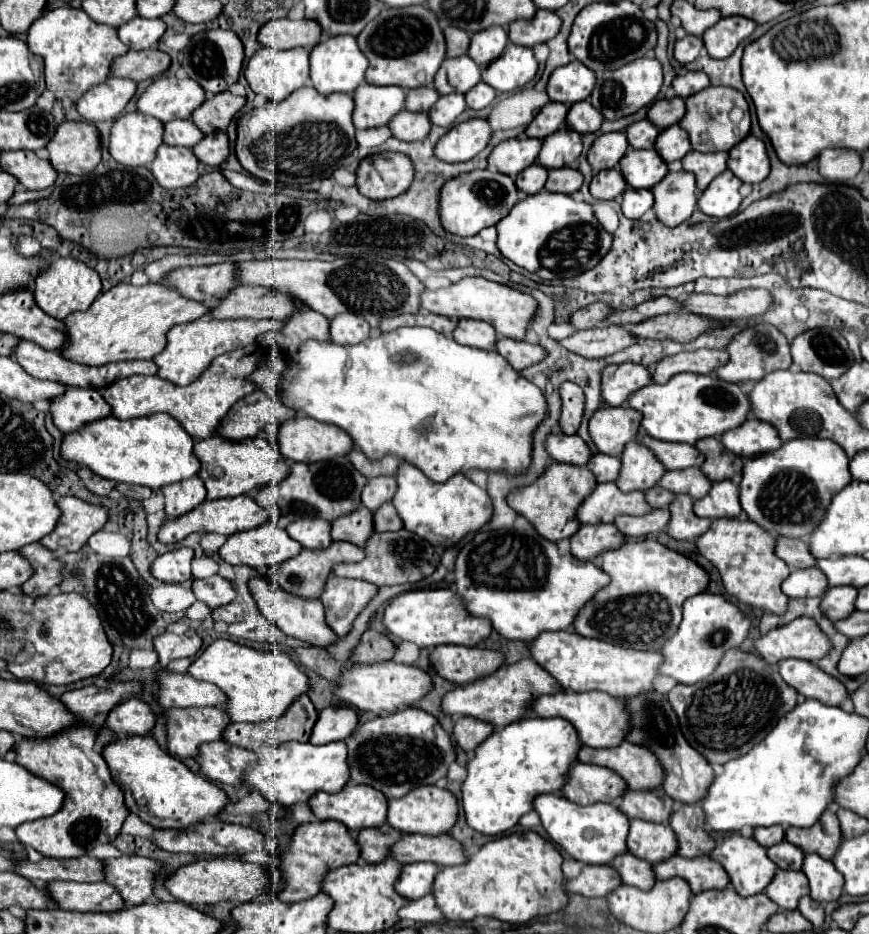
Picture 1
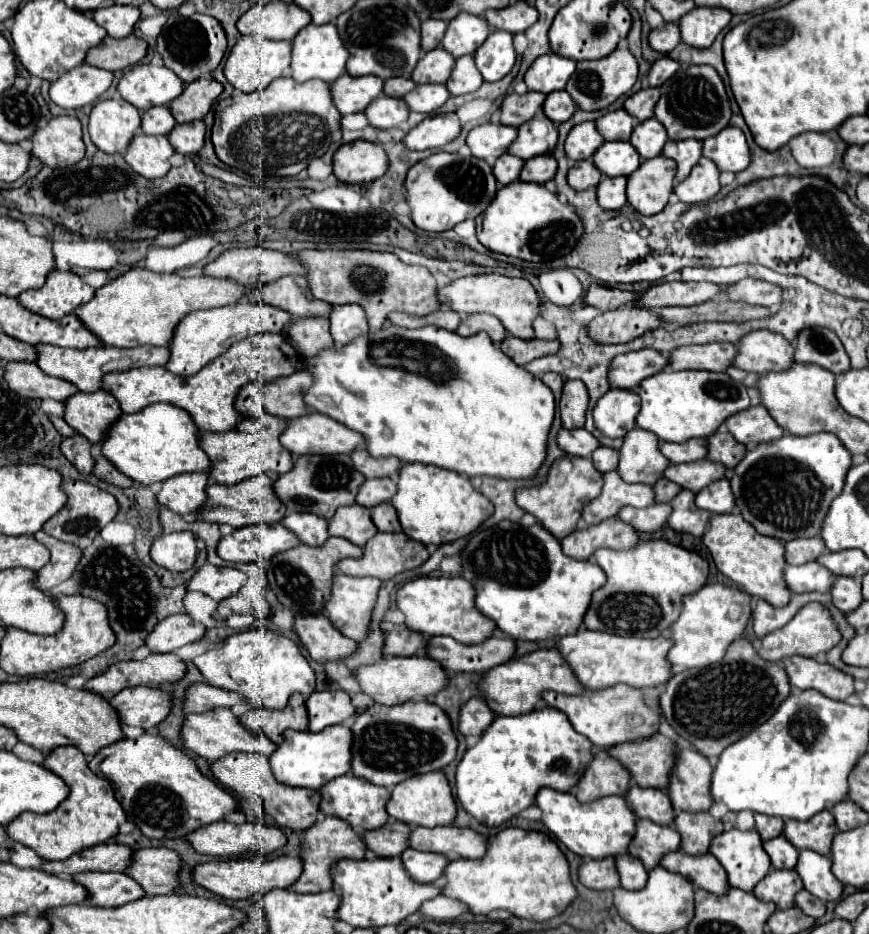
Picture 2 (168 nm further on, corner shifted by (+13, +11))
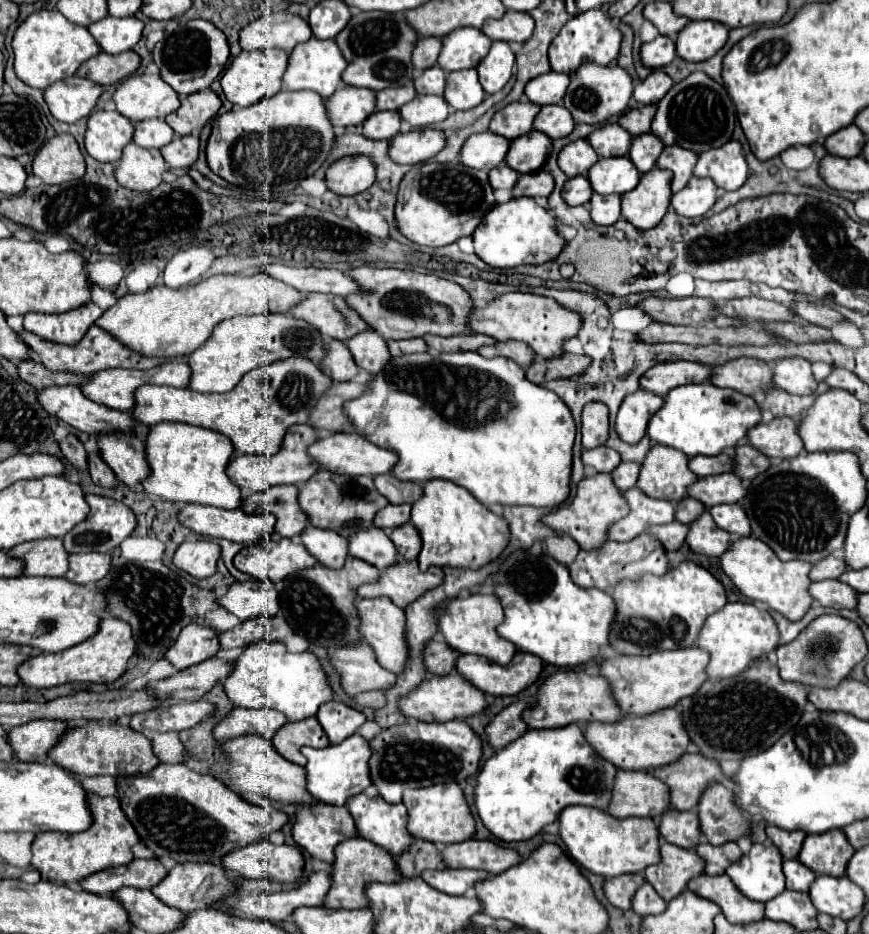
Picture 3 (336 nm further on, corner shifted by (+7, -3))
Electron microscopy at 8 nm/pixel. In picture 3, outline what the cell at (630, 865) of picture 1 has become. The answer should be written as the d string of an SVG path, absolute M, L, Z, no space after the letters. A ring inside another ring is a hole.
M650 882L642 884L638 888L638 892L632 898L632 908L636 914L640 916L648 916L648 914L660 914L666 908L666 902L656 894L656 890L650 886Z

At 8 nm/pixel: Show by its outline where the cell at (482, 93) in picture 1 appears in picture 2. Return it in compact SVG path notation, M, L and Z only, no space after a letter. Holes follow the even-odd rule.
M460 56L452 68L452 74L446 82L446 88L452 96L462 96L462 94L476 92L482 82L484 82L484 78L476 68L474 58L472 56Z

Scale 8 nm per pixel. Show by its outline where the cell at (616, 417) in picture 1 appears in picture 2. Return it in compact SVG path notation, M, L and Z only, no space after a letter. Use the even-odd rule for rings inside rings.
M612 388L594 408L594 422L610 438L624 438L634 428L640 396L632 390Z

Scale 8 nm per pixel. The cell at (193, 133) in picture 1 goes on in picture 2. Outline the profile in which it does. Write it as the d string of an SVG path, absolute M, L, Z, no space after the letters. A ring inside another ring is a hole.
M154 106L142 112L142 132L144 134L168 134L176 126L176 120L172 118L168 106Z

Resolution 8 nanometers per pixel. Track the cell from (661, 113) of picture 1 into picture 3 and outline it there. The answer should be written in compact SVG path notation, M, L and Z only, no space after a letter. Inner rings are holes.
M656 104L636 106L636 108L628 110L628 112L618 120L618 124L620 124L622 128L626 128L632 136L640 136L640 134L650 132L650 124L652 124L652 120L654 120L654 114L656 114Z

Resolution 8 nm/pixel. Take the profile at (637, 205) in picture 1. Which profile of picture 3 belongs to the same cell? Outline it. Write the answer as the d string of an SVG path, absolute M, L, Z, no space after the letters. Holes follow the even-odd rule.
M594 194L590 200L590 214L592 220L600 226L610 226L622 218L622 208L620 208L620 196L602 196Z

